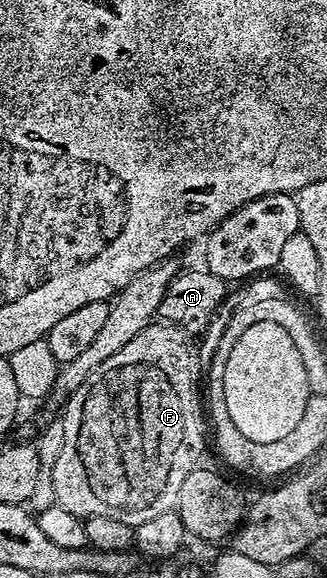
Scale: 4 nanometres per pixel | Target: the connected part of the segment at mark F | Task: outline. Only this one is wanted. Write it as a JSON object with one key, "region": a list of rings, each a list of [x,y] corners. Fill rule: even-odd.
{"region":[[[152,323],[146,325],[117,355],[109,355],[101,367],[97,367],[77,387],[77,391],[67,398],[62,406],[61,420],[65,431],[65,443],[61,443],[61,455],[57,455],[57,463],[50,466],[49,480],[51,489],[55,493],[55,500],[65,511],[73,511],[73,515],[84,519],[89,517],[108,517],[117,519],[129,526],[145,523],[145,519],[154,519],[156,515],[165,515],[178,506],[181,483],[185,483],[185,475],[189,475],[200,464],[203,457],[203,436],[208,436],[209,429],[205,424],[205,405],[201,400],[201,368],[198,361],[197,341],[192,334],[181,328],[180,325],[170,323]]]}

